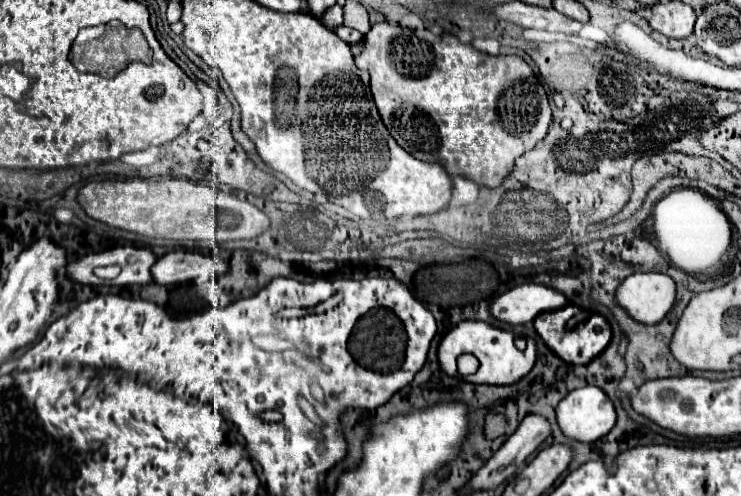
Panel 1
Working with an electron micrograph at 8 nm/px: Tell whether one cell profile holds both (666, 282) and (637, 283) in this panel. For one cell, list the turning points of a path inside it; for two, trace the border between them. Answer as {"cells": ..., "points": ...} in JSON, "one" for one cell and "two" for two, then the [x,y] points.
{"cells":"one","points":[[651,283]]}

